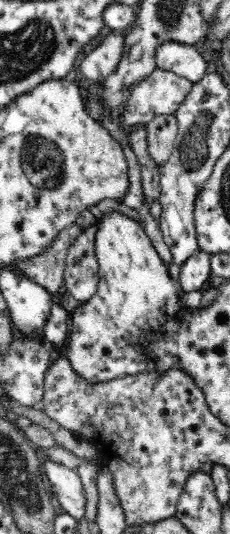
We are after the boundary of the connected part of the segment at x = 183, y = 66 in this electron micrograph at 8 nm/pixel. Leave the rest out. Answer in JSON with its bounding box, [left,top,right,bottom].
[156,42,206,83]

